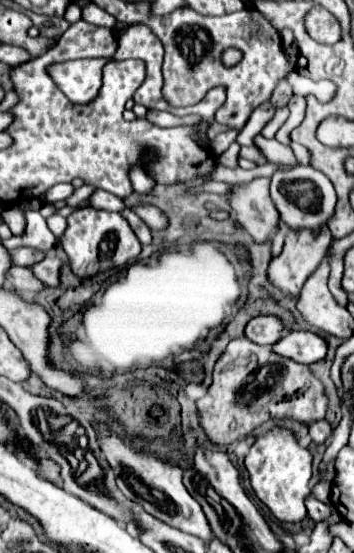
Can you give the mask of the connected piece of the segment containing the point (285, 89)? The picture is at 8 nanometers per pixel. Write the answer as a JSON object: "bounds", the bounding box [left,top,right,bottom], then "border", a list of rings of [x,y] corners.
{"bounds":[271,79,291,107],"border":[[[283,79],[283,83],[279,83],[279,87],[275,89],[275,95],[271,97],[271,103],[275,105],[275,107],[283,107],[283,105],[287,105],[287,101],[291,99],[291,85]]]}

